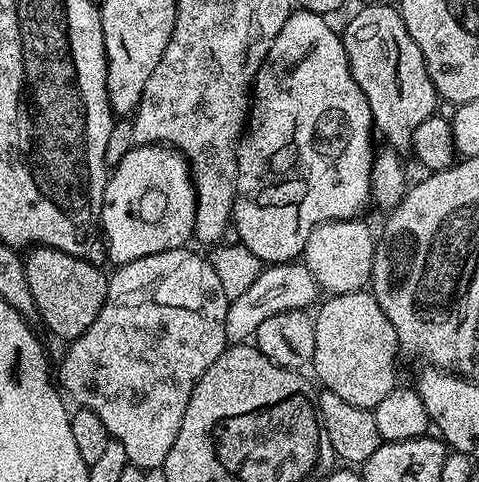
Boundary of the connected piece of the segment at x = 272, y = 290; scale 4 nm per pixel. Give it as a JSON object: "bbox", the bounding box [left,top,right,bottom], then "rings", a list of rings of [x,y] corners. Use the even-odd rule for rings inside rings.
{"bbox":[225,261,320,345],"rings":[[[302,261],[264,266],[257,281],[253,281],[253,285],[249,285],[249,289],[241,293],[241,297],[230,300],[227,304],[225,333],[228,340],[235,345],[246,344],[254,336],[257,325],[261,325],[261,321],[273,317],[276,313],[302,311],[310,308],[310,303],[315,298],[318,300],[320,295],[319,284],[315,282],[313,273],[309,273],[309,269]]]}

